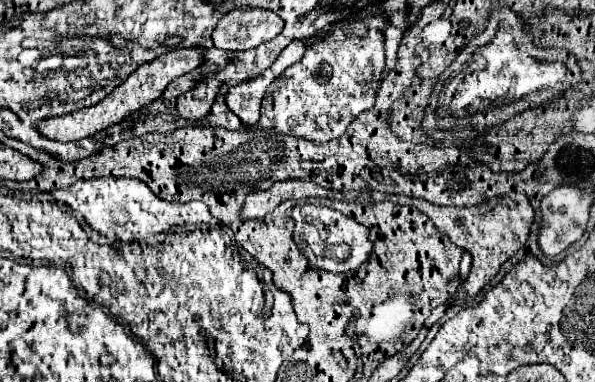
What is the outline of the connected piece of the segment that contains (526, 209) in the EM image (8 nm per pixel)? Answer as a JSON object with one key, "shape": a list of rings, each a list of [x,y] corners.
{"shape":[[[376,193],[374,201],[394,201],[400,205],[412,205],[420,213],[428,215],[428,219],[434,221],[440,233],[444,233],[458,247],[472,253],[474,265],[470,275],[476,275],[476,287],[486,287],[486,283],[490,283],[490,279],[498,273],[504,261],[510,259],[526,243],[530,225],[534,221],[534,209],[524,193],[512,193],[512,195],[506,195],[504,199],[488,201],[484,205],[474,205],[474,207],[440,207],[424,199],[402,197],[402,195],[382,195],[382,193]]]}

